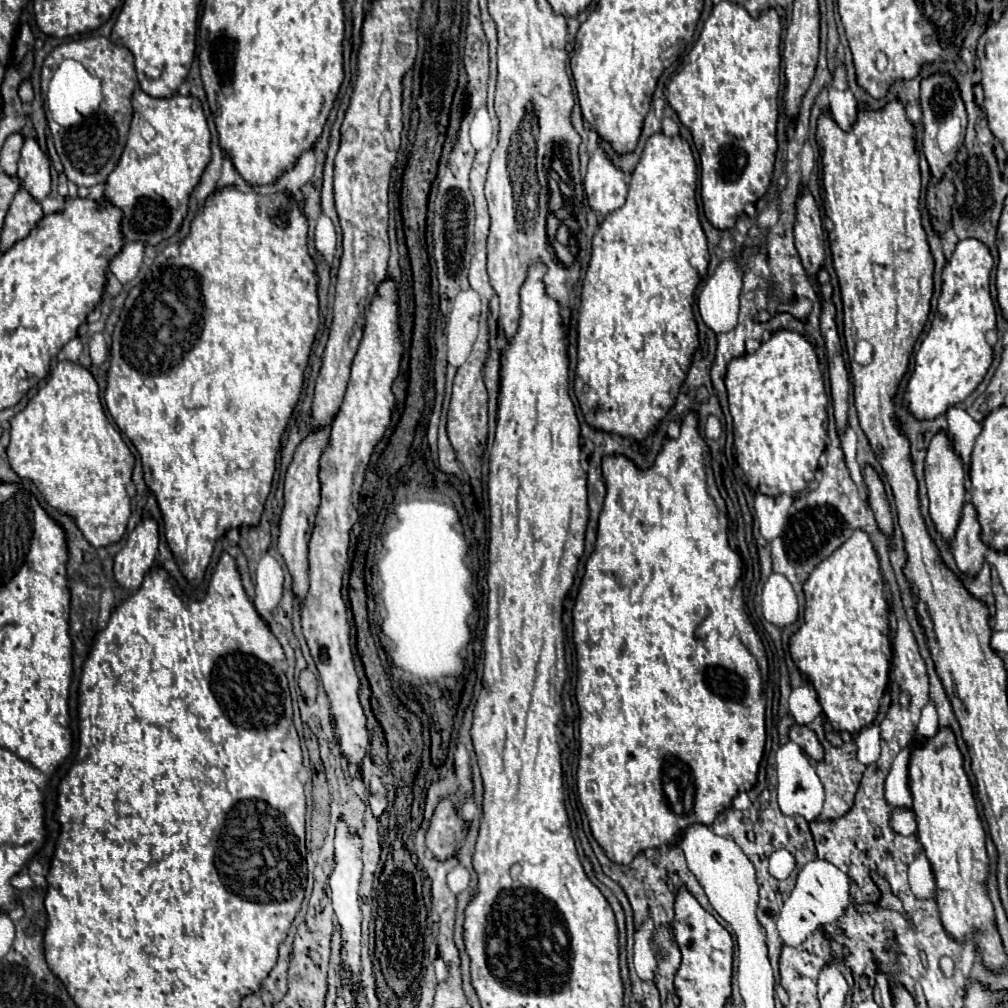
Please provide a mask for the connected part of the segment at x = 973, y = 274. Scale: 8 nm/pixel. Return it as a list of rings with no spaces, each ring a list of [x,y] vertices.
[[[976,238],[960,240],[952,258],[946,262],[942,270],[942,294],[938,300],[938,310],[932,320],[932,328],[922,340],[920,350],[916,352],[916,366],[908,380],[904,402],[908,408],[908,414],[912,414],[916,420],[926,422],[934,420],[940,414],[946,414],[948,408],[964,402],[972,390],[982,382],[986,376],[990,362],[992,362],[992,348],[986,342],[986,332],[996,328],[996,310],[990,298],[990,270],[992,270],[992,256],[990,250]]]

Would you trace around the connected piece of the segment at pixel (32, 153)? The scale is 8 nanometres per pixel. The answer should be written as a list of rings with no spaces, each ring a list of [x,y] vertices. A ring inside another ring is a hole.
[[[34,138],[24,142],[18,162],[18,178],[22,180],[22,188],[36,202],[42,202],[42,198],[50,194],[50,160]]]

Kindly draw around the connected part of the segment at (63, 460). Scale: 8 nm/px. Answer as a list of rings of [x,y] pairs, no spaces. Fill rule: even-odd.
[[[58,360],[44,388],[30,398],[26,408],[10,420],[10,444],[6,448],[8,464],[20,478],[36,484],[42,498],[62,514],[68,514],[82,536],[94,548],[116,544],[124,532],[132,509],[126,486],[132,476],[134,456],[124,444],[120,432],[108,422],[98,396],[98,384],[88,368],[78,362]]]

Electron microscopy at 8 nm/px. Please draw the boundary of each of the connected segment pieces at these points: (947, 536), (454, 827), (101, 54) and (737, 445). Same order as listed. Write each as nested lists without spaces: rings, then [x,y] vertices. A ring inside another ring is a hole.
[[[936,434],[932,438],[932,442],[928,446],[928,454],[926,454],[924,478],[926,478],[926,490],[928,490],[928,502],[930,502],[928,512],[930,512],[930,518],[934,522],[934,528],[946,544],[952,544],[958,522],[962,518],[962,508],[966,502],[966,488],[964,488],[962,460],[956,456],[946,434]]]
[[[442,798],[426,832],[426,850],[440,862],[452,858],[458,852],[458,844],[466,838],[464,820],[454,808],[450,798]]]
[[[90,36],[84,40],[72,40],[72,42],[64,42],[62,46],[54,48],[48,54],[46,62],[56,62],[56,64],[42,66],[42,78],[52,76],[54,70],[60,66],[60,62],[66,58],[80,62],[92,76],[96,76],[100,80],[100,90],[104,96],[100,100],[100,104],[96,108],[92,108],[92,112],[74,126],[62,126],[52,118],[48,120],[50,134],[54,130],[54,146],[56,146],[56,152],[62,160],[64,174],[76,186],[90,188],[100,182],[106,182],[108,174],[116,168],[120,154],[126,146],[126,136],[128,136],[128,128],[130,128],[130,120],[132,120],[130,98],[136,88],[134,56],[128,48],[116,46],[114,42],[110,42],[104,36]]]
[[[778,330],[760,344],[754,354],[732,358],[726,370],[726,390],[733,420],[734,450],[750,488],[766,496],[796,496],[814,478],[818,458],[824,452],[828,428],[828,396],[812,344],[798,332]]]

